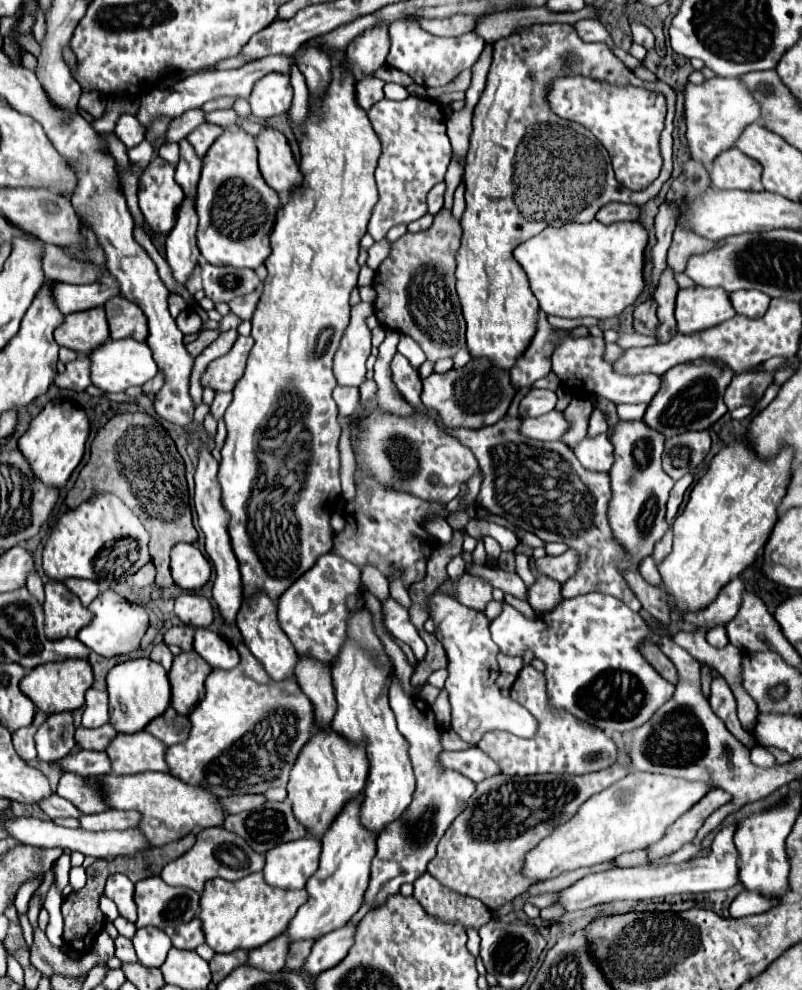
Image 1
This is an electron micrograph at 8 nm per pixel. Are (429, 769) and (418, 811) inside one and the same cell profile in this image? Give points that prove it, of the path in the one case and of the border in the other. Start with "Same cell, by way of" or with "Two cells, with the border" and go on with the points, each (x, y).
Same cell, by way of (425, 799)

